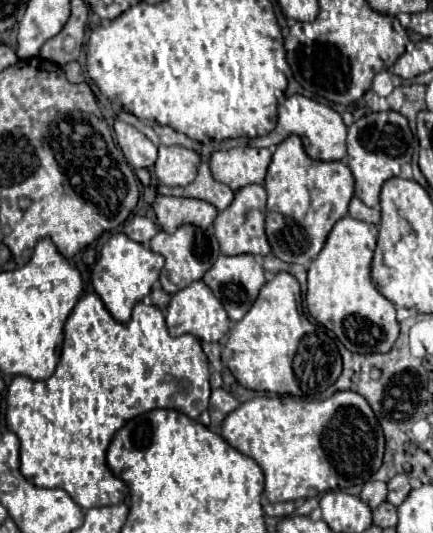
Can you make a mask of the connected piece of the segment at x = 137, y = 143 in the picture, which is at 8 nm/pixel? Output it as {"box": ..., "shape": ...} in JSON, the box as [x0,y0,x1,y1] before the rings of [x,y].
{"box":[113,120,157,168],"shape":[[[115,120],[113,130],[117,136],[117,144],[121,146],[127,162],[133,168],[149,168],[155,164],[157,146],[145,134],[141,134],[135,126],[121,120]]]}

